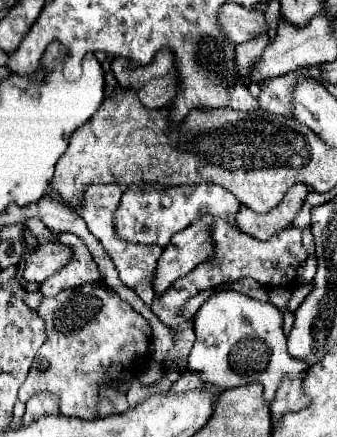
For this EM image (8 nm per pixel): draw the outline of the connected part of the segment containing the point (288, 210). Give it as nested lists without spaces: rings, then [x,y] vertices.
[[[294,185],[290,187],[290,191],[286,193],[284,201],[274,207],[272,211],[260,215],[260,213],[254,213],[252,209],[248,207],[242,207],[238,213],[236,213],[236,225],[238,229],[242,229],[244,233],[256,237],[256,239],[270,239],[274,233],[286,229],[292,225],[294,217],[298,215],[298,211],[302,209],[304,205],[304,199],[308,195],[308,187],[306,185]]]

